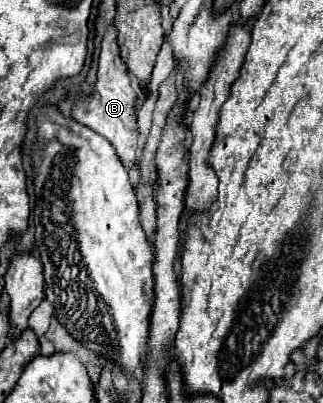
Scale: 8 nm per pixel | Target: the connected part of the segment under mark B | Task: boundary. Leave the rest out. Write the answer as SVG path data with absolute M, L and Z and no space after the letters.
M108 26L106 34L102 38L102 48L100 48L100 62L98 62L98 78L94 82L94 90L86 98L78 98L72 102L72 116L92 128L94 132L102 134L116 150L118 158L128 164L136 156L136 142L138 142L138 124L136 124L136 106L142 96L134 92L130 86L128 70L120 58L120 50L116 44L116 28Z

